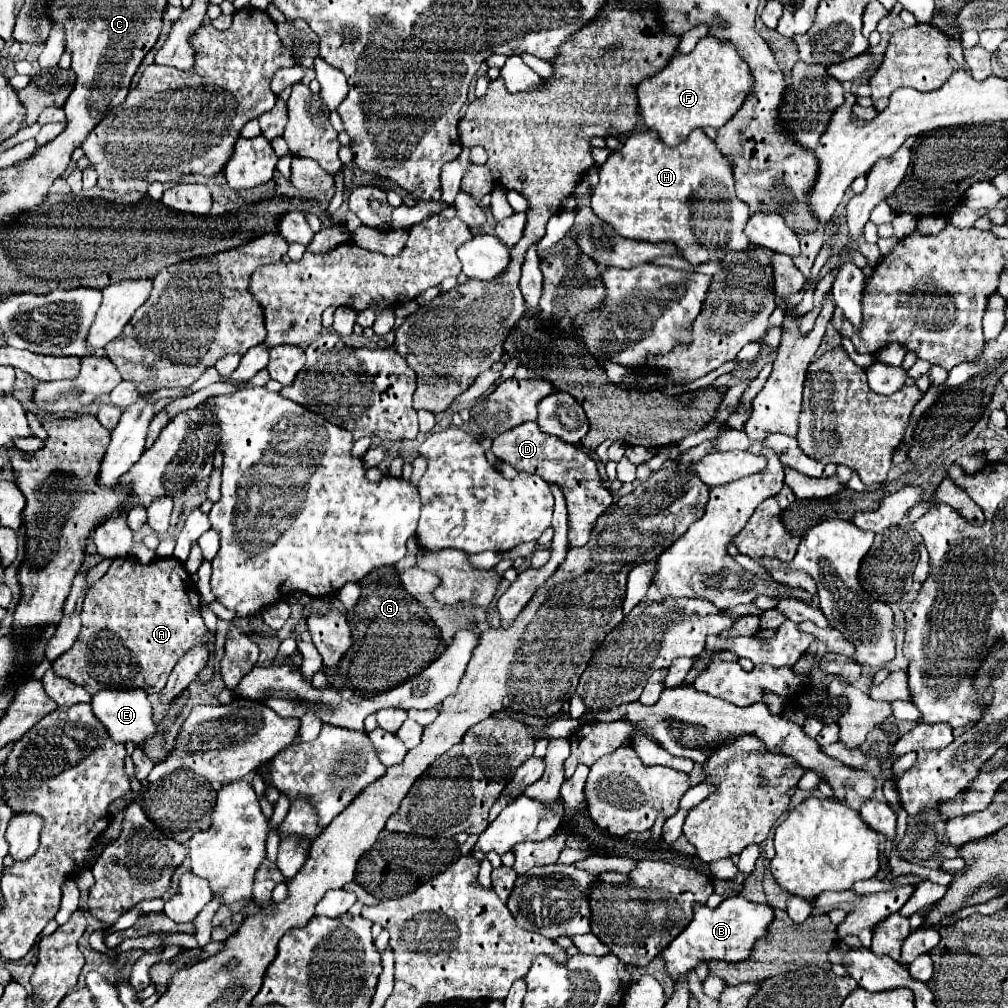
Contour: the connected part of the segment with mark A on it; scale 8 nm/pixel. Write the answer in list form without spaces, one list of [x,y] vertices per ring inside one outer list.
[[[174,557],[168,559],[154,559],[148,565],[142,565],[134,559],[114,559],[108,573],[88,589],[84,607],[82,607],[82,629],[66,653],[62,653],[54,663],[52,669],[58,677],[64,677],[76,685],[82,685],[90,695],[112,689],[112,691],[128,691],[132,687],[144,687],[148,695],[158,693],[186,651],[196,643],[206,643],[210,651],[210,659],[206,667],[196,675],[196,683],[210,683],[214,677],[214,643],[216,635],[204,625],[200,617],[200,595],[190,579],[190,573],[184,565]]]

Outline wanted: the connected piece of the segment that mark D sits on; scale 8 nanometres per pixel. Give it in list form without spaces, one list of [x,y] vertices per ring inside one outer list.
[[[534,421],[522,423],[514,427],[512,431],[506,431],[498,435],[492,443],[494,455],[512,465],[516,471],[528,471],[534,475],[540,475],[548,483],[554,483],[562,489],[566,497],[566,507],[568,507],[568,525],[570,525],[570,545],[572,547],[582,547],[588,543],[592,527],[596,519],[614,503],[614,497],[610,489],[602,483],[596,467],[596,459],[586,455],[582,449],[576,445],[564,443],[558,437],[544,435]]]

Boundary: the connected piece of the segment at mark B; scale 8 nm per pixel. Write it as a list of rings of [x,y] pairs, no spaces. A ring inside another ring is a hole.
[[[728,897],[718,909],[708,909],[706,905],[694,905],[692,923],[662,951],[664,971],[670,979],[692,973],[700,963],[708,965],[710,961],[740,963],[752,959],[754,941],[766,937],[768,925],[774,921],[774,909],[766,903],[752,903],[744,897]]]

